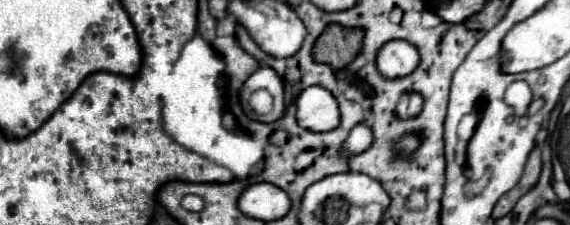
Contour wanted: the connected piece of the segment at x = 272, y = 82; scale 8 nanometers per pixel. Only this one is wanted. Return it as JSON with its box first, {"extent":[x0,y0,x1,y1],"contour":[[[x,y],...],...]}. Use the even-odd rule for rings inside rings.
{"extent":[241,66,285,122],"contour":[[[259,66],[259,68],[245,80],[245,84],[243,84],[243,88],[241,88],[241,108],[243,108],[243,112],[245,112],[249,118],[259,120],[259,122],[275,122],[275,120],[279,120],[279,116],[283,116],[283,112],[285,112],[283,80],[279,78],[279,74],[277,74],[273,68],[269,68],[269,66]],[[261,88],[269,90],[271,96],[275,98],[275,108],[273,108],[269,114],[265,114],[265,116],[253,114],[251,108],[249,108],[249,104],[247,104],[249,96],[251,96],[255,90],[261,90]]]}

